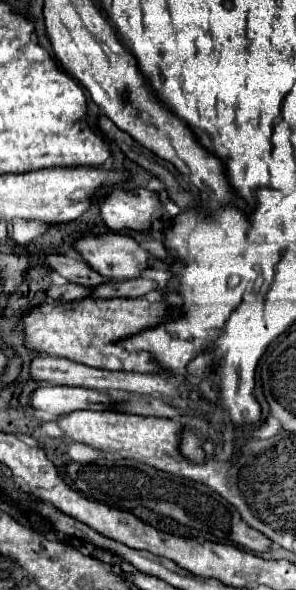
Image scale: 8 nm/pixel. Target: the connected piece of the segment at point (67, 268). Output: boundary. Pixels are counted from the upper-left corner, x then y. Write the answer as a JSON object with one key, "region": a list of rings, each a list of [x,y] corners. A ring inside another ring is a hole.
{"region":[[[52,254],[52,256],[48,256],[48,264],[52,266],[54,272],[58,272],[60,276],[68,278],[74,284],[82,284],[82,286],[88,286],[88,288],[96,288],[96,286],[108,282],[108,278],[100,276],[96,270],[92,270],[82,260],[72,260],[68,256],[56,256],[56,254]]]}

